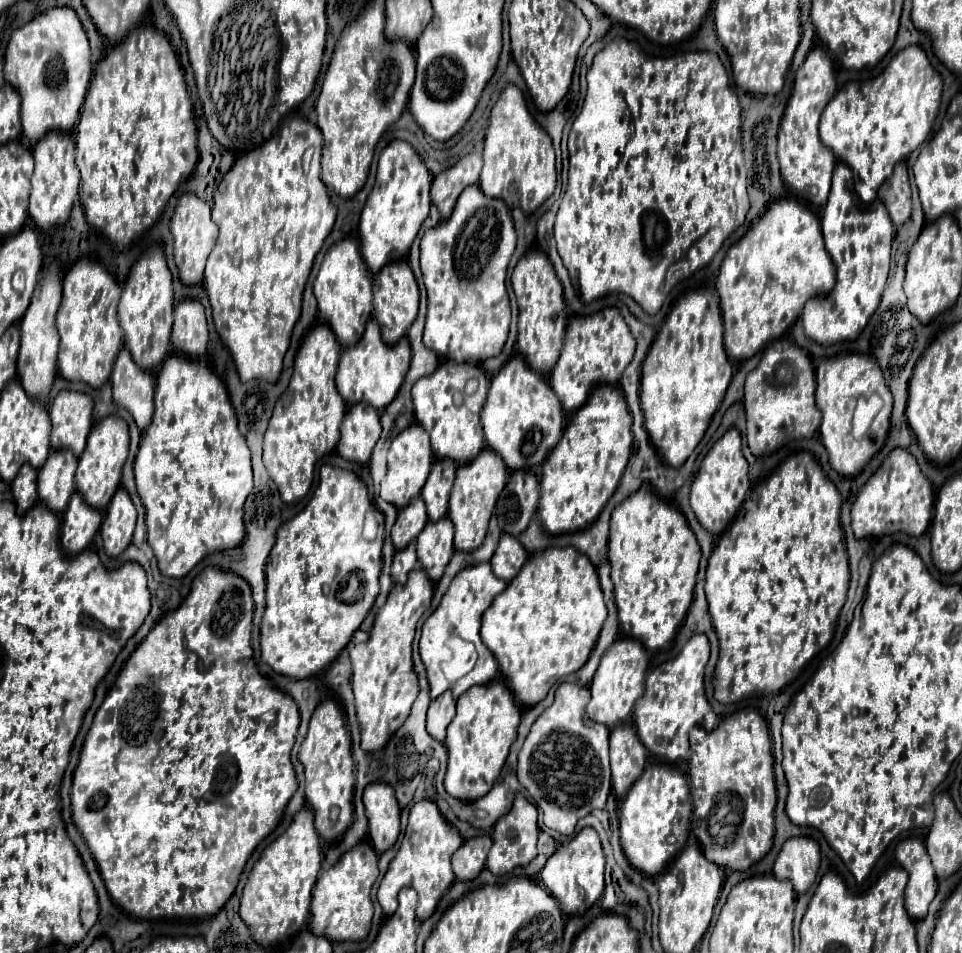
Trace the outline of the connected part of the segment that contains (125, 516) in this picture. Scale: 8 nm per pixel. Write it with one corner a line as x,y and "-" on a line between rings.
124,487
116,491
116,497
112,497
112,505
108,505
104,523
102,523
102,539
104,549
108,555
120,555
128,543
132,541
136,525
136,507
132,505
132,499
128,493
124,493

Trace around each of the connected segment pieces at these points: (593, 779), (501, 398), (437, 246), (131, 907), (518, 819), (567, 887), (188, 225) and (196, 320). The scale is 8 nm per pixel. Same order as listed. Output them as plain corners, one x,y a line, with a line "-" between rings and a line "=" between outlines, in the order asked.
562,683
554,693
554,703
534,721
518,757
518,779
544,813
546,827
570,835
578,819
592,809
602,809
610,795
610,763
606,725
588,721
584,711
590,701
588,687
=
514,357
492,377
480,421
488,447
500,453
510,469
534,469
562,437
564,411
546,379
528,369
522,357
=
478,185
466,187
452,215
424,233
420,267
428,293
424,345
452,361
480,363
500,355
510,327
506,271
516,247
510,209
496,197
486,197
=
206,567
206,569
194,579
190,595
188,595
174,611
168,611
168,613
164,613
164,615
158,619
158,623
152,627
152,631
144,637
144,641
136,647
136,651
134,651
134,653
130,655
130,659
124,663
118,679
114,681
112,689
106,693
102,705
98,707
98,711
96,711
96,715
94,715
94,721
92,721
92,727
90,727
86,739
84,739
84,745
82,745
82,751
80,751
80,761
78,761
78,767
76,767
76,771
74,771
74,781
72,781
72,819
74,819
76,827
80,829
82,837
86,839
86,843
88,843
88,847
90,847
90,853
94,855
94,859
96,859
96,863
98,863
98,869
100,869
100,873
102,873
102,877
104,877
104,883
106,883
106,887
108,887
110,897
112,897
126,913
130,913
130,915
134,915
134,917
138,917
138,919
176,917
176,915
180,915
180,917
190,917
190,915
194,915
194,917
206,919
206,917
216,915
216,913
222,909
222,905
228,901
228,897
234,893
234,889
236,889
236,885
238,885
238,877
240,877
240,873
242,873
248,857
252,855
252,851
256,849
256,845
278,825
278,821
280,821
280,817
282,817
282,811
286,809
288,801
292,799
292,795
294,795
296,789
298,789
296,775
294,775
294,767
292,767
292,761
290,761
290,751
292,751
292,745
294,745
294,741
296,741
296,731
298,731
298,725
300,725
298,707
296,707
294,699
292,699
288,693
282,693
280,689
276,689
274,685
270,685
270,681
264,679
264,677
258,673
256,665
250,665
250,661
252,661
252,647
250,647
252,615
254,615
254,601
252,601
252,593
250,593
248,581
244,581
242,577
236,577
234,573
228,573
228,571
224,571
224,569
=
516,793
516,801
512,805
512,809
500,817
500,821
496,821
494,829
492,829
492,849
488,853
488,861
486,867
494,873
494,875
504,875
508,871
512,871
514,867
526,865
536,857
536,839
538,839
538,825
536,825
536,817
538,811
532,803
528,803
520,793
=
584,827
570,843
556,849
556,853
546,861
544,869
540,871
540,879
550,895
556,897
564,913
584,913
604,891
604,863
606,859
600,847
598,833
592,827
=
194,193
180,195
180,199
174,207
172,221
170,221
170,231
174,235
174,261
180,271
180,281
184,285
200,283
204,277
206,257
210,255
210,251
216,243
216,237
218,237
218,229
210,217
210,205
=
182,299
174,309
172,345
178,353
200,357
208,347
208,327
204,307
198,299

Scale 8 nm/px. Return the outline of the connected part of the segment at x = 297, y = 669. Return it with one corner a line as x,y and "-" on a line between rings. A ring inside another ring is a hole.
322,465
320,483
312,499
308,501
306,509
278,529
276,545
272,547
266,565
266,613
260,625
262,661
268,663
276,673
294,679
306,679
326,669
346,647
354,631
360,627
360,623
372,609
378,597
378,577
382,569
384,539
376,537
374,541
368,541
362,537
366,513
370,509
372,501
368,497
368,487
354,471
-
352,571
364,571
364,577
354,577
354,583
350,583
350,599
340,597
340,593
348,593
346,579
-
328,587
332,587
332,595
326,595

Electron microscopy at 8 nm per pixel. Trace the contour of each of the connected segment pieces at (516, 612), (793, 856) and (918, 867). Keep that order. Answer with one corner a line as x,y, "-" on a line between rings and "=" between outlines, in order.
550,547
532,555
482,617
482,643
496,657
516,699
532,707
562,677
576,673
590,657
606,619
596,567
574,547
=
790,837
776,861
774,861
774,877
790,879
796,893
804,893
816,879
820,863
820,847
812,837
=
908,837
896,845
894,855
910,875
906,885
908,915
914,921
924,919
928,913
928,905
936,895
936,875
924,849
924,841
918,837

